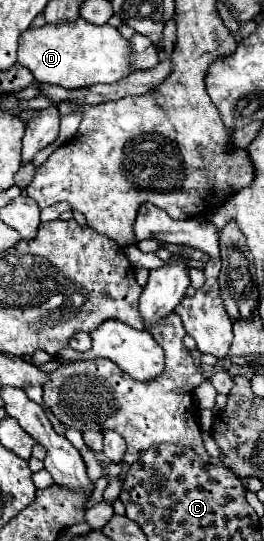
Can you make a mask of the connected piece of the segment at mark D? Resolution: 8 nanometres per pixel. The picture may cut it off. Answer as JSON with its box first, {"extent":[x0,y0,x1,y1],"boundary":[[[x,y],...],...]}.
{"extent":[17,19,131,89],"boundary":[[[77,19],[77,23],[45,23],[43,27],[35,29],[29,27],[21,33],[19,39],[19,51],[17,51],[17,63],[27,67],[37,83],[49,83],[49,85],[61,85],[65,89],[77,89],[87,87],[95,83],[115,83],[117,79],[123,79],[125,75],[131,75],[131,47],[129,41],[121,37],[121,33],[111,25],[93,25],[85,23],[83,19]]]}

